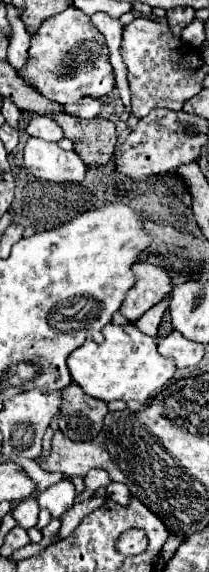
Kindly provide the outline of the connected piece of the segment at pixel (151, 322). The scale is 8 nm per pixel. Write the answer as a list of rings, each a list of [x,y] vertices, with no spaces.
[[[165,296],[159,304],[155,304],[147,314],[143,314],[137,322],[135,322],[135,326],[139,326],[145,334],[149,334],[149,336],[157,336],[157,326],[159,326],[159,322],[161,322],[161,318],[163,318],[163,314],[169,310],[169,296]]]

